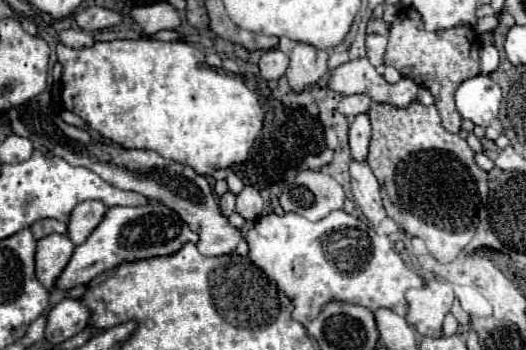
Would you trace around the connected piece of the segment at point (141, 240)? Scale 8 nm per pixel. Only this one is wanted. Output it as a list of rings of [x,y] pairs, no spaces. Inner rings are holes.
[[[152,201],[144,207],[110,207],[94,233],[90,233],[90,237],[74,249],[70,263],[58,279],[58,287],[72,289],[76,285],[90,283],[98,275],[120,267],[122,263],[174,255],[182,249],[184,243],[198,243],[198,235],[182,221],[174,209],[160,201]]]

